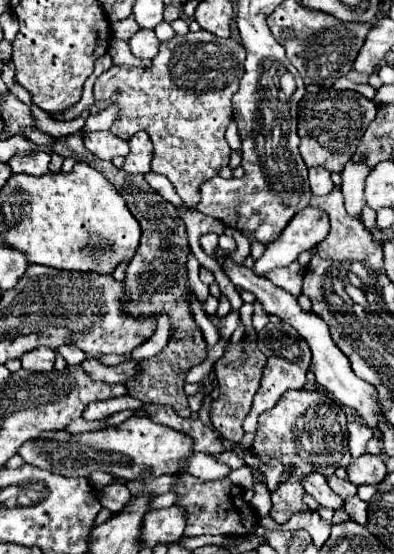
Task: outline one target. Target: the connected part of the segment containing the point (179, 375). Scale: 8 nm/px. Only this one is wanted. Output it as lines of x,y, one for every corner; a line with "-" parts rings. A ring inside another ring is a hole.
80,133
54,139
54,143
50,145
50,153
56,153
64,159
72,157
76,161
86,161
88,165
102,171
112,181
116,191
126,199
132,215
142,225
140,247
138,247
134,259
130,261
130,265
126,269
126,277
124,277
124,295
120,299
122,311
126,315
130,315
132,319
148,319
148,317
158,317
158,315
166,313
170,319
170,325
172,325
172,333
170,333
168,345
156,357
142,359
138,363
138,373
124,383
128,389
128,395
144,401
142,411
154,423
160,423
160,425
176,429
180,433
186,433
192,439
194,451
202,451
208,455
226,451
208,425
204,425
200,419
196,419
196,421
190,419
192,411
190,411
188,399
184,395
184,377
186,377
188,369
202,363
208,355
208,349
206,349
204,335
202,335
200,327
196,325
192,309
190,309
192,287
188,281
188,267
186,267
188,255
190,255
190,245
188,245
188,233
186,233
186,225
184,225
182,217
172,207
172,203
166,203
146,183
144,175
124,173
124,169
116,169
110,161
102,161
96,155
90,155
90,151
84,149
-
156,403
160,403
160,405
156,405
-
180,415
184,415
186,419

